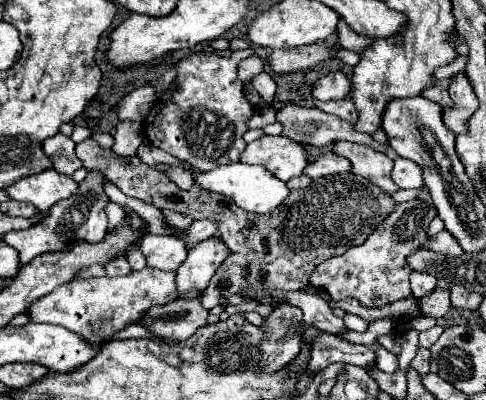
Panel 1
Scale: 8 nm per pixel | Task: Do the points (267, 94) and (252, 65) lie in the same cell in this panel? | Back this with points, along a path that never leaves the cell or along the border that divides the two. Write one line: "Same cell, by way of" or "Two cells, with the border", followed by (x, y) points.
Two cells, with the border (249, 84), (250, 80), (254, 76), (256, 76), (256, 74), (261, 74), (262, 72), (265, 72), (267, 70)

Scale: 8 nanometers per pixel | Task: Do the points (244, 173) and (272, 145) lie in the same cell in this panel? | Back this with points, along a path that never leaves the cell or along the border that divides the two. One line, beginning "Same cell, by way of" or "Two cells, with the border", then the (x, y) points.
Two cells, with the border (240, 161), (246, 164), (265, 166), (276, 178), (286, 182)

